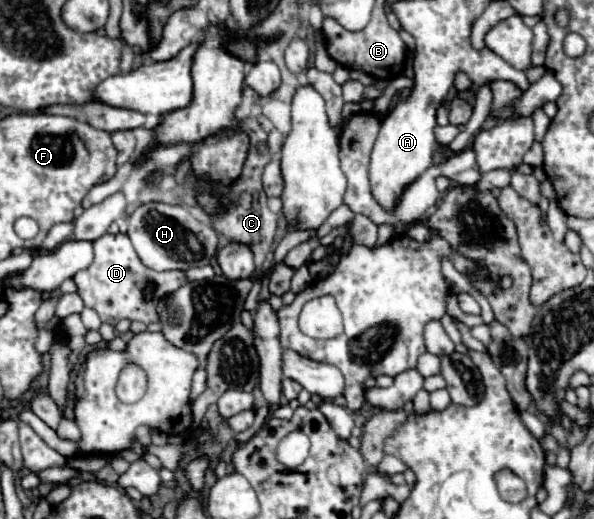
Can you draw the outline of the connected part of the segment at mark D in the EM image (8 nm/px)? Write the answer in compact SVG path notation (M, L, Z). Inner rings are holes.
M104 234L102 238L94 240L94 262L86 270L74 274L74 282L84 306L94 308L102 322L116 326L122 318L140 320L144 324L156 322L158 316L154 310L154 300L178 290L186 282L186 276L180 270L154 272L146 268L126 234Z

